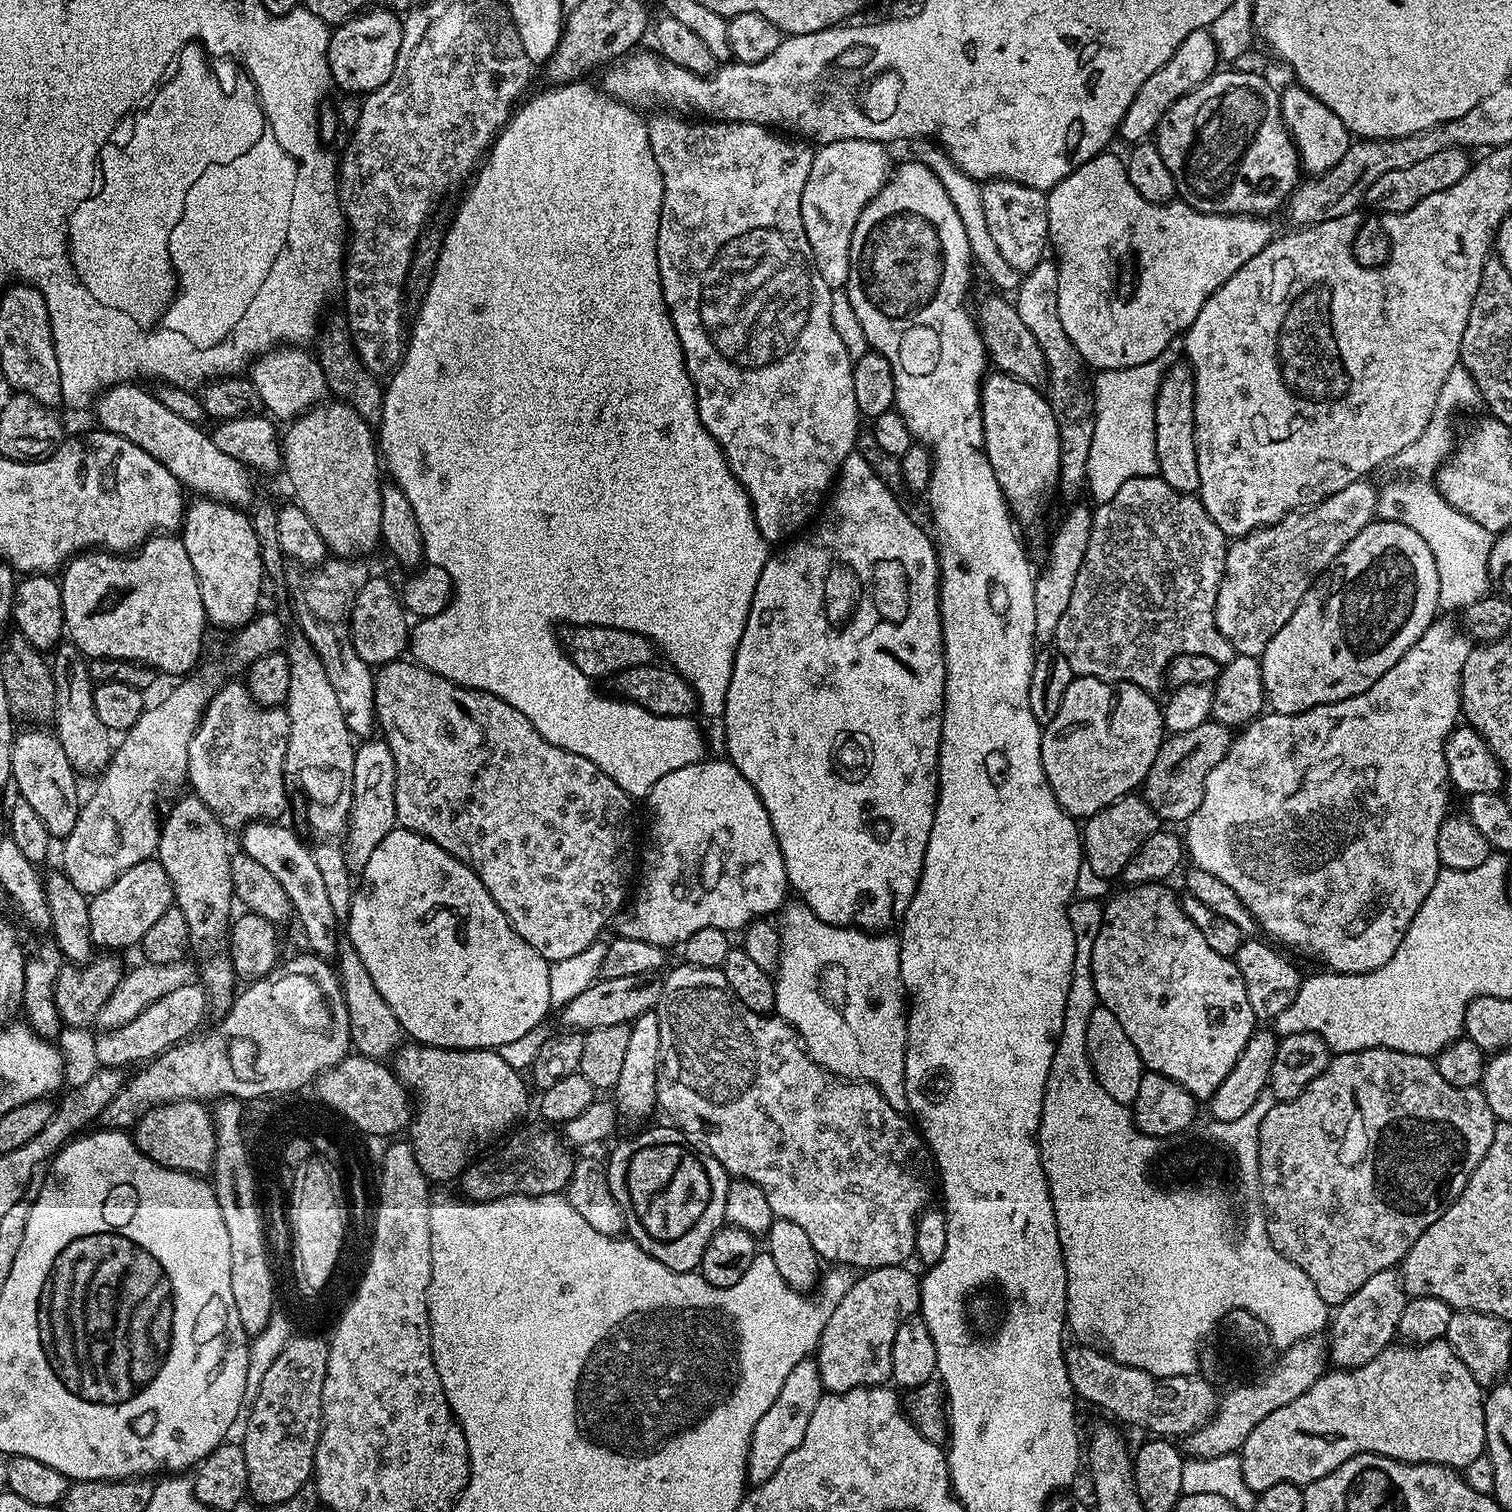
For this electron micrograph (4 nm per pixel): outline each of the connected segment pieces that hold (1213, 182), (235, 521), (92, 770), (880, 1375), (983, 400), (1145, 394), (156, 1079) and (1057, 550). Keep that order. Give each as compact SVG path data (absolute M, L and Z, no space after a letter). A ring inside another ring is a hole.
M1217 71L1206 83L1199 84L1195 90L1178 98L1178 102L1174 102L1174 106L1170 106L1164 117L1160 119L1160 124L1154 133L1156 149L1162 154L1162 162L1166 162L1166 170L1170 170L1170 174L1174 178L1176 196L1194 210L1219 216L1259 216L1264 218L1269 215L1267 212L1272 212L1275 208L1283 209L1286 201L1301 183L1302 161L1299 152L1296 151L1296 142L1292 139L1292 133L1289 132L1286 122L1282 118L1280 92L1266 77L1267 75L1258 72Z
M200 498L197 501L197 504L187 505L182 525L182 539L186 546L186 554L190 554L190 562L194 562L194 574L198 578L198 594L202 594L204 614L209 625L232 626L232 629L239 630L257 615L261 607L260 587L266 583L258 534L247 511L231 504L224 504L221 500Z
M64 642L51 653L50 663L54 678L54 734L62 742L62 750L66 750L66 758L70 758L73 772L81 777L99 777L112 758L114 736L106 726L102 726L94 711L94 681L88 673L88 660L75 644Z
M908 1266L867 1269L853 1279L822 1330L814 1359L825 1393L874 1388L891 1381L890 1346L898 1326L920 1311L920 1280Z
M993 371L985 375L984 382L980 385L980 413L984 427L984 449L990 458L990 466L994 466L994 478L998 478L998 486L1008 501L1013 517L1021 525L1032 524L1043 512L1044 503L1047 502L1052 487L1057 487L1060 478L1060 435L1048 397L1041 389L1026 386L1026 382L1006 372Z
M1163 359L1151 360L1142 362L1142 366L1109 368L1095 373L1096 425L1094 442L1090 442L1086 492L1096 499L1097 505L1110 502L1110 498L1122 490L1122 482L1158 473L1154 450L1154 406L1158 386L1166 371L1164 363Z
M303 955L285 964L283 961L269 976L251 981L245 987L248 989L233 999L231 1008L219 1021L217 1028L209 1032L201 1031L187 1040L173 1044L156 1059L147 1061L138 1070L141 1072L130 1076L118 1095L108 1103L106 1110L102 1110L99 1127L104 1130L131 1129L152 1108L175 1100L208 1102L208 1099L211 1101L213 1098L235 1098L249 1102L271 1095L275 1088L293 1088L293 1085L302 1084L313 1072L318 1072L322 1067L332 1068L349 1055L352 1044L350 1018L344 991L340 989L340 977L325 957Z
M1076 504L1060 520L1060 526L1048 548L1048 561L1044 569L1039 569L1034 586L1034 634L1036 643L1048 646L1055 641L1058 622L1062 614L1066 614L1066 606L1070 602L1070 594L1074 594L1074 578L1078 578L1078 570L1082 568L1082 558L1086 554L1086 546L1090 542L1090 526L1092 525L1091 507Z

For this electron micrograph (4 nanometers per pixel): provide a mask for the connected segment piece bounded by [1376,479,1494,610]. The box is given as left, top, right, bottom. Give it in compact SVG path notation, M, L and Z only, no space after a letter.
M1431 479L1404 480L1401 484L1386 485L1379 491L1376 515L1381 520L1399 520L1401 524L1410 526L1410 530L1422 534L1438 566L1441 609L1463 610L1489 595L1488 563L1494 533L1478 526L1474 518L1456 513L1454 506L1448 505L1446 498Z

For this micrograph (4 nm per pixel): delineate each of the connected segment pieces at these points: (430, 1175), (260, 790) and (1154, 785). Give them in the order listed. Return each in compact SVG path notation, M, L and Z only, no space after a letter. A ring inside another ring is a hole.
M415 1042L407 1044L396 1050L392 1068L401 1083L414 1093L416 1109L408 1127L409 1144L415 1152L418 1166L431 1183L455 1181L496 1134L506 1129L509 1131L514 1126L512 1124L527 1112L530 1102L527 1081L522 1080L519 1069L510 1066L497 1049L426 1047Z
M247 683L224 684L212 693L212 701L206 706L204 717L190 742L188 755L188 779L191 791L206 802L225 829L243 829L253 820L279 821L288 804L288 792L284 789L286 773L284 755L290 738L290 718L283 707L264 708L248 693Z
M1209 720L1197 729L1173 733L1164 740L1142 785L1144 800L1162 822L1182 824L1193 816L1202 804L1208 774L1226 758L1233 739L1234 732L1229 725Z

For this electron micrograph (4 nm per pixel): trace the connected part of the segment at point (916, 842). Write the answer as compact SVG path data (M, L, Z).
M854 450L842 462L830 492L832 501L828 509L827 504L823 509L824 521L813 530L812 540L793 539L769 555L766 566L762 566L762 578L758 578L758 586L754 590L746 630L742 630L742 642L738 642L722 721L724 740L728 743L727 759L740 771L742 778L756 788L758 798L762 798L762 806L766 806L766 814L770 814L791 891L810 906L822 922L838 924L841 928L892 930L903 921L922 874L938 795L936 771L946 690L940 621L940 560L936 557L933 537L908 517L907 510L900 505L895 494L874 474L859 451Z

